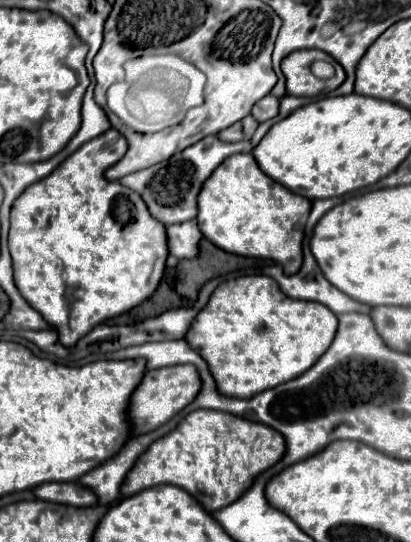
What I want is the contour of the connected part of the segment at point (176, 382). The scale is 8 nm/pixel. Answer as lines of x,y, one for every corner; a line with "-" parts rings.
172,365
172,367
148,371
130,399
130,417
132,417
134,433
144,435
166,423
170,417
174,417
178,411
182,411
188,403
194,401
200,387
202,387
200,375
192,365

